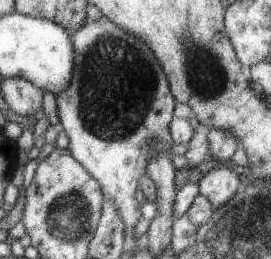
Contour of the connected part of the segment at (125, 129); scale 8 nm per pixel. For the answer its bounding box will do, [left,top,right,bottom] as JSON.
[57,16,187,242]

